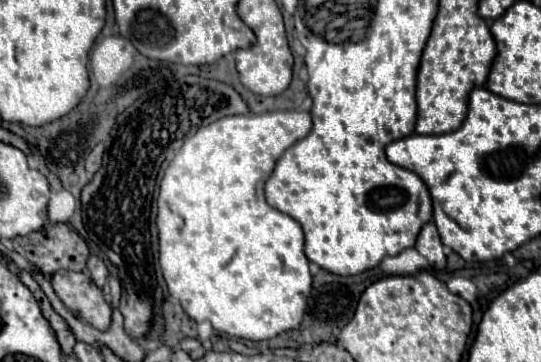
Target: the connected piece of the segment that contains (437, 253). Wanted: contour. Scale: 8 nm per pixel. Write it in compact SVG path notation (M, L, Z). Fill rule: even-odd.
M427 222L423 226L423 230L419 232L419 238L417 238L417 252L421 256L427 258L427 262L433 266L433 268L445 268L447 264L447 258L443 254L443 244L441 244L441 238L439 238L439 232L435 228L433 222Z

